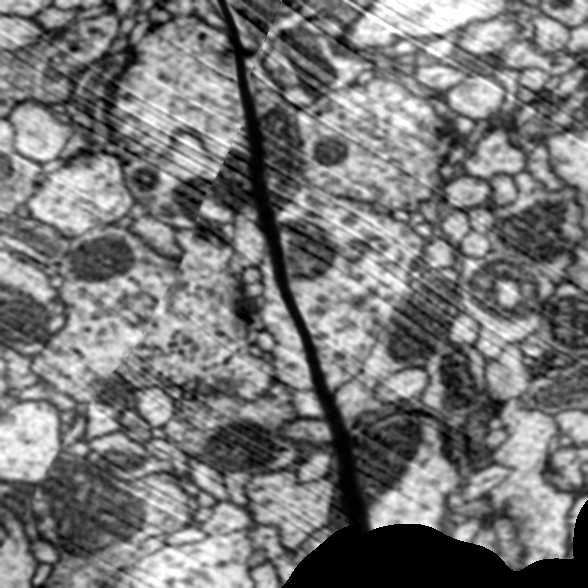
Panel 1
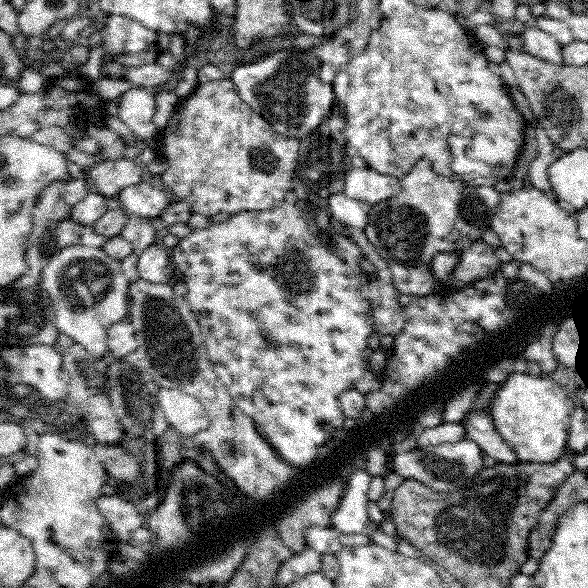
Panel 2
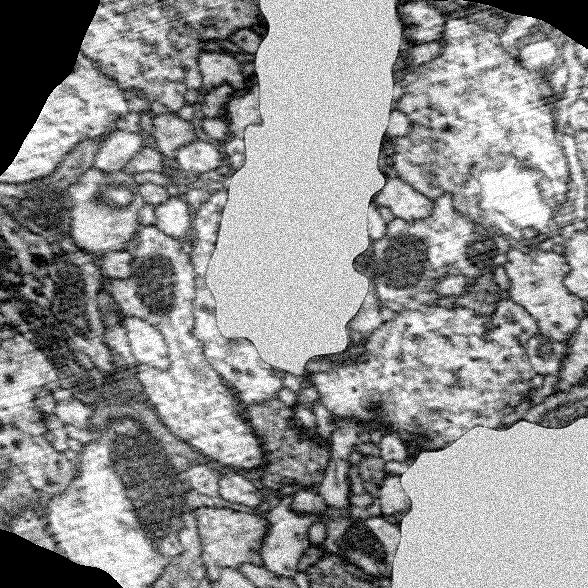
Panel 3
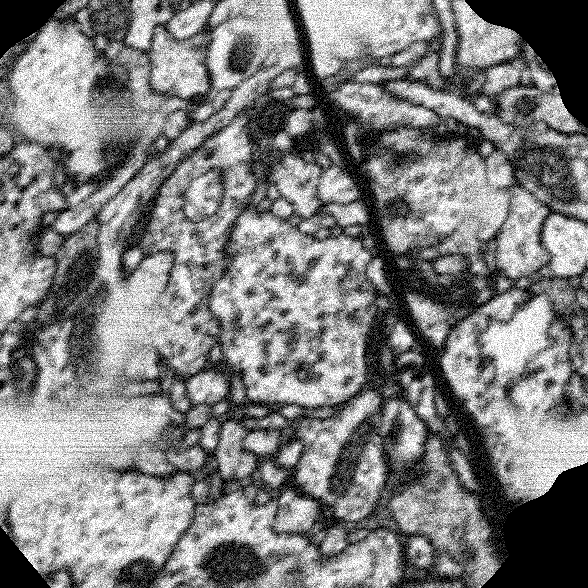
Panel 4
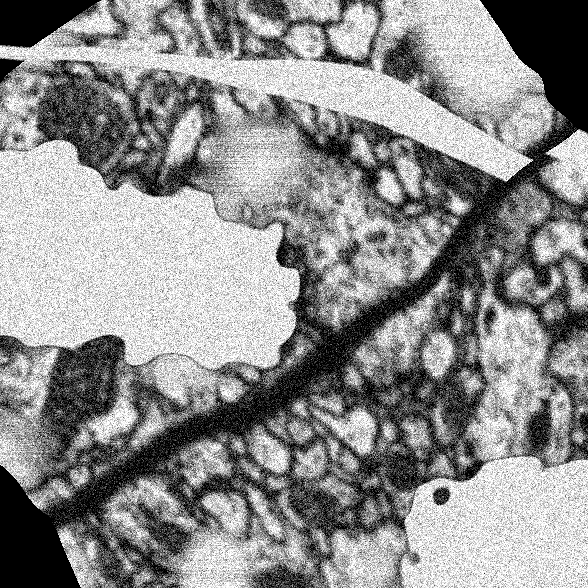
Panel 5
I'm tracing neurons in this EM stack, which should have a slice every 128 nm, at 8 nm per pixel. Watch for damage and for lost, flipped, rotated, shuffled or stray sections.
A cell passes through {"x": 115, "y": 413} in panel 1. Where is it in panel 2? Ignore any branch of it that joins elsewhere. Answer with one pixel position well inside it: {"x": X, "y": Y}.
{"x": 477, "y": 426}

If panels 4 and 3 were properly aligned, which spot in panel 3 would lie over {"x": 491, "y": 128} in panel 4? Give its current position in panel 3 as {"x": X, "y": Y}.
{"x": 543, "y": 404}

